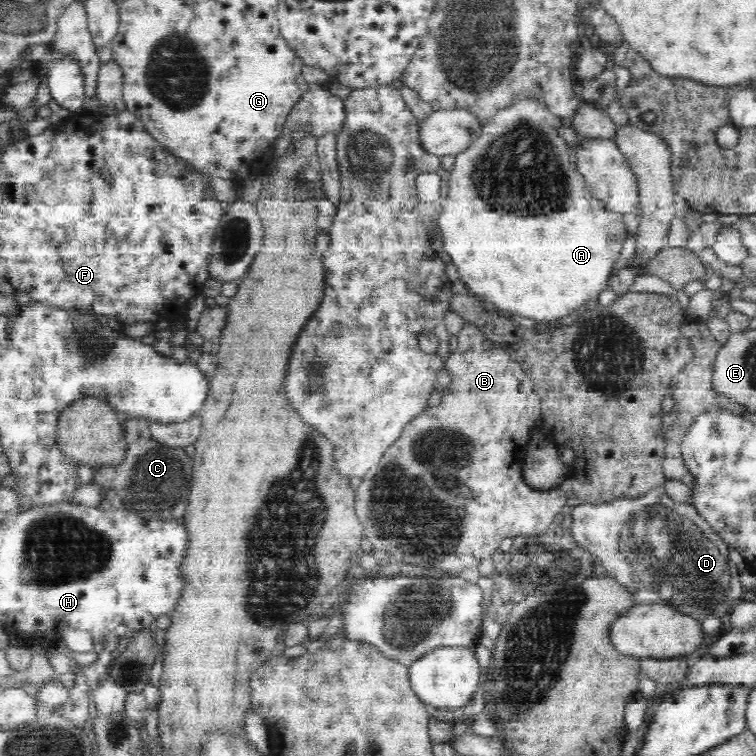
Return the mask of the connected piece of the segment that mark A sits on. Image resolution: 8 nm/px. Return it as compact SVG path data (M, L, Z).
M526 90L524 94L516 94L508 106L502 106L489 121L484 123L478 140L475 140L468 150L455 156L455 165L451 171L449 188L446 192L448 198L444 199L438 214L444 250L451 256L460 274L459 279L464 282L465 286L470 288L474 294L481 296L493 308L504 309L536 320L538 323L554 322L558 318L573 318L584 310L584 306L598 299L599 294L609 287L609 282L620 265L619 257L627 235L624 222L622 222L623 214L608 209L604 201L593 199L592 189L577 169L574 149L567 145L558 133L562 126L562 117L554 114L548 108L547 103L539 98L539 95L532 94L529 90Z

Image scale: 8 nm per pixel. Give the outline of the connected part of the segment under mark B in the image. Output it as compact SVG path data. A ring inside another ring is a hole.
M464 325L458 337L458 348L448 353L442 362L444 372L450 378L448 394L442 394L442 400L438 406L426 407L420 410L410 422L402 429L400 436L390 444L382 458L372 465L372 468L363 476L362 484L358 486L358 496L356 496L356 514L360 514L359 519L363 526L364 538L370 540L374 549L389 555L391 562L396 560L396 564L416 564L416 566L432 566L438 570L446 570L450 574L456 575L465 567L476 568L482 559L490 559L490 556L498 550L500 542L506 537L518 535L539 535L550 528L554 523L554 518L562 507L566 504L566 493L561 487L548 489L538 489L530 487L523 475L525 454L527 453L528 442L531 441L531 432L536 429L541 418L541 398L535 391L535 383L526 372L523 366L508 351L499 345L488 341L479 328L474 325Z

